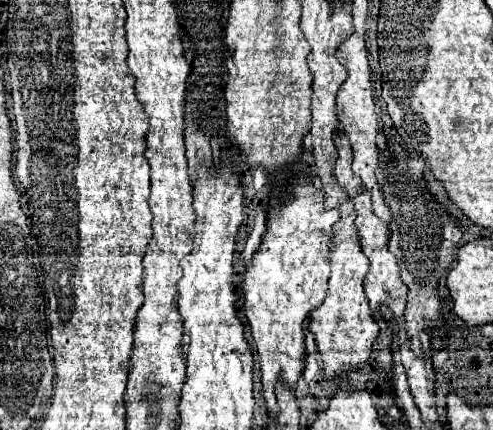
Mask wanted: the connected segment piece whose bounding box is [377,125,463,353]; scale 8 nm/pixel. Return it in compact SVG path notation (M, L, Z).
M379 125L377 147L381 161L377 179L393 215L393 221L389 225L391 227L389 249L399 261L403 283L409 287L407 309L405 309L407 333L413 341L413 351L421 353L423 347L421 341L417 339L421 329L441 325L441 313L439 313L441 303L437 295L437 285L441 277L449 271L453 263L453 253L463 233L461 227L457 227L455 219L447 213L447 209L431 195L431 185L437 185L439 181L429 173L431 169L427 161L421 155L405 149L403 139L395 127Z

